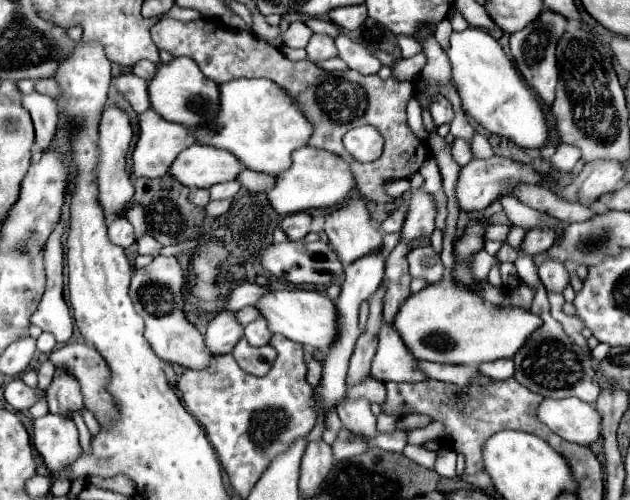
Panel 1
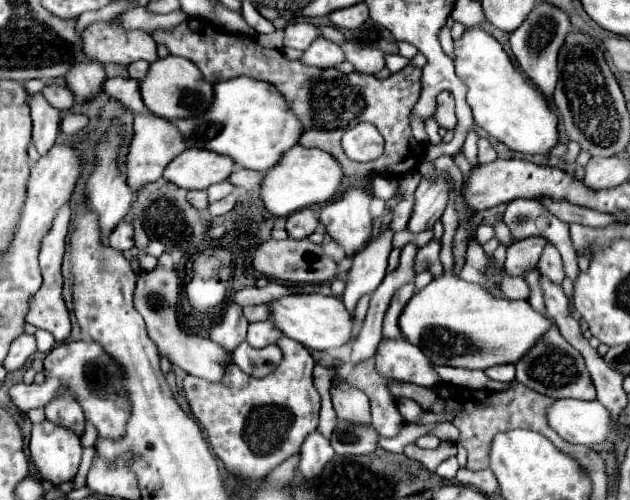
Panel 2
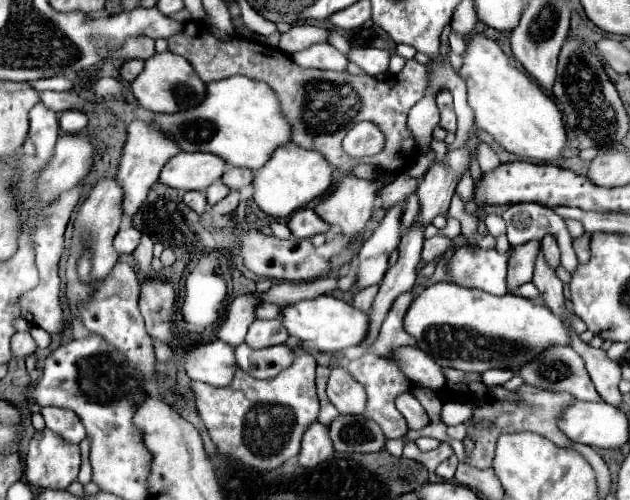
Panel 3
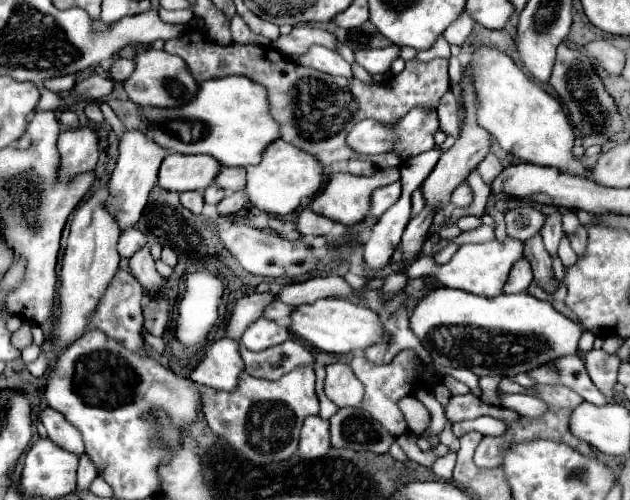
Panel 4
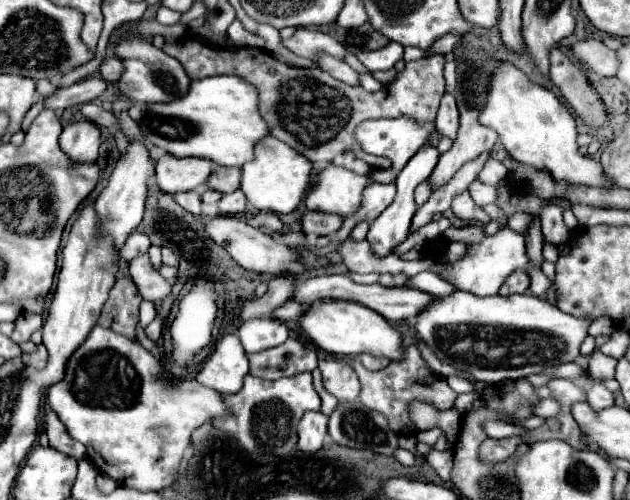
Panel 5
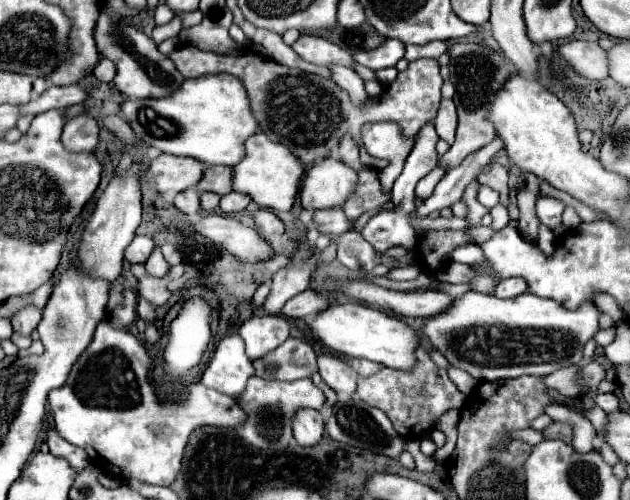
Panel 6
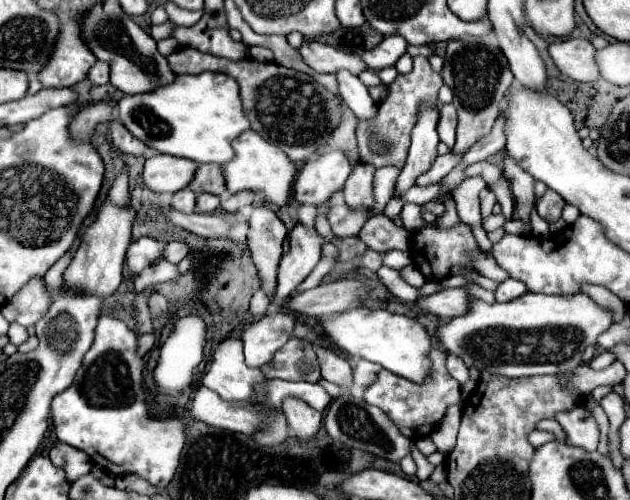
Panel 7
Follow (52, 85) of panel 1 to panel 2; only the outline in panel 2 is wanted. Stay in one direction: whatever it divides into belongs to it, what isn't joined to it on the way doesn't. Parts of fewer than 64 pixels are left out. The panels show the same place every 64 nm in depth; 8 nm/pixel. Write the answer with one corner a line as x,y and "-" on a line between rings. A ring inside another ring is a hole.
46,86
42,90
44,98
56,108
56,110
70,110
78,104
78,100
74,100
76,96
68,90
68,88
58,88
58,86

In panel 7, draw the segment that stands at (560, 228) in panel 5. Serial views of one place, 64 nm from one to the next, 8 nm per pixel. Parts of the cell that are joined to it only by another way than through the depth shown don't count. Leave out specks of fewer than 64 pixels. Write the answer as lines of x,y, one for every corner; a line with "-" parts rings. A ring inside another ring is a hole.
546,190
544,196
538,198
536,208
538,208
540,218
544,218
546,222
556,222
560,218
560,214
562,214
564,200
560,200
560,194
556,194
552,190

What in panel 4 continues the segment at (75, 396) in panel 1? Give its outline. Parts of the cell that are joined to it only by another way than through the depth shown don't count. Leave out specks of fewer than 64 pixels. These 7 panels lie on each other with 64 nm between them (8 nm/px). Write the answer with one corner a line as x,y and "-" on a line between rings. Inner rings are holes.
44,408
44,412
40,414
40,420
48,430
48,438
56,446
60,446
76,456
84,454
84,442
80,440
80,432
76,432
76,428
72,428
72,424
68,424
64,420
64,416
60,416
60,412
56,412
52,408

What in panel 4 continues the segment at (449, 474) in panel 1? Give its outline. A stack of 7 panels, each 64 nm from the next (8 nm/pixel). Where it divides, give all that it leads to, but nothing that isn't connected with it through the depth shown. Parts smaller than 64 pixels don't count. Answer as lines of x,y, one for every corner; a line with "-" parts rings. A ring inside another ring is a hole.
448,452
446,456
440,456
436,458
436,462
432,464
432,472
444,480
450,480
452,478
452,470
454,470
454,464
456,464
456,452

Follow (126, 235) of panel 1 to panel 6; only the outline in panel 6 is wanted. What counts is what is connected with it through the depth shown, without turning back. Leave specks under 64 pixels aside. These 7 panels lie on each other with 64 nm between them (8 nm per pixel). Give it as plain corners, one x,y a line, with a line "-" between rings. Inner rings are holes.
136,236
132,240
132,244
126,248
124,258
128,262
132,262
132,264
144,264
150,258
150,254
154,252
154,248
158,248
158,246
154,244
152,238
148,238
148,236

